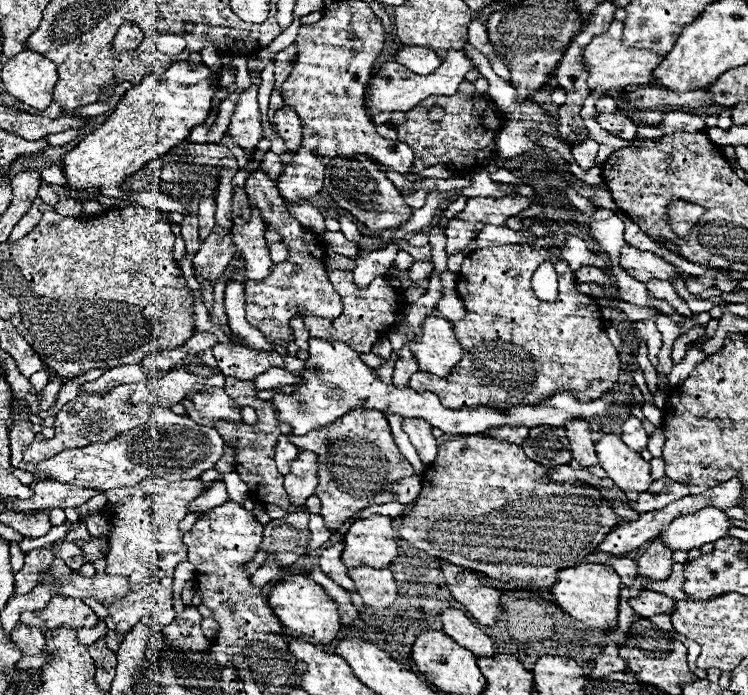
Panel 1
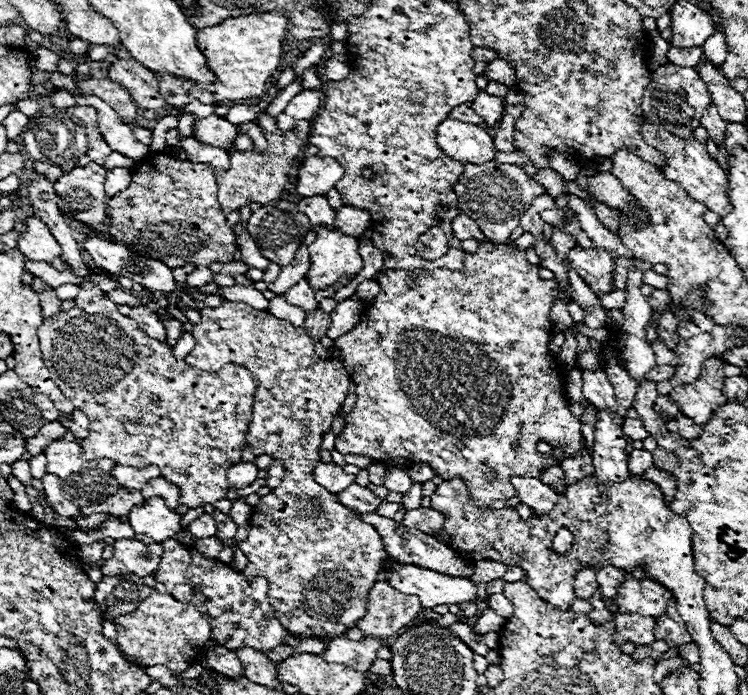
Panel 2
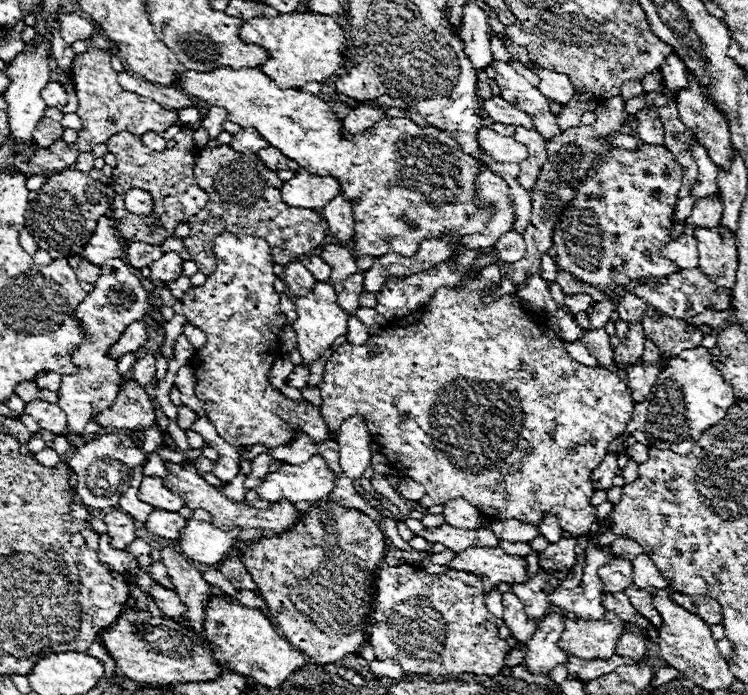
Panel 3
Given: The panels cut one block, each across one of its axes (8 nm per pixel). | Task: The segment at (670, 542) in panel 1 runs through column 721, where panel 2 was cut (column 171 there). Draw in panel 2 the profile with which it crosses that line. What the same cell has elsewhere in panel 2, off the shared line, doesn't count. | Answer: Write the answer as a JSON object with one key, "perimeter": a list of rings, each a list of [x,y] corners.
{"perimeter":[[[150,498],[140,508],[134,508],[128,516],[136,540],[142,544],[162,544],[168,538],[178,538],[184,530],[182,516],[170,510],[164,498]]]}

